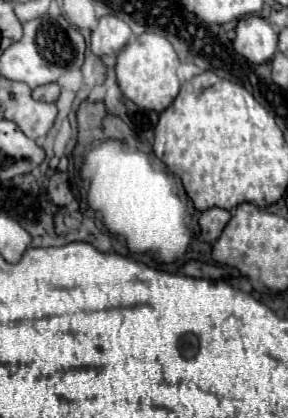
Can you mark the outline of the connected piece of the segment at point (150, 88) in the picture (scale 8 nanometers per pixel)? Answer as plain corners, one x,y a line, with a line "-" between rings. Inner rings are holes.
143,33
131,43
127,43
125,49
117,55
115,73
117,73
117,83
127,99
131,99
143,109
161,113
173,103
173,99
179,93
181,81
177,77
177,67
179,67
179,57
171,47
171,43
163,35

